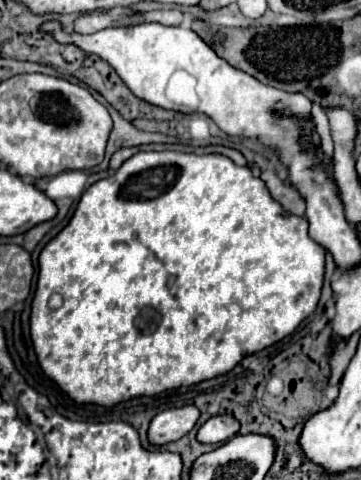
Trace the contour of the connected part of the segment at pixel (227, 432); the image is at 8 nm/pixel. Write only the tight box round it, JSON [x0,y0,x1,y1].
[197,416,239,444]

